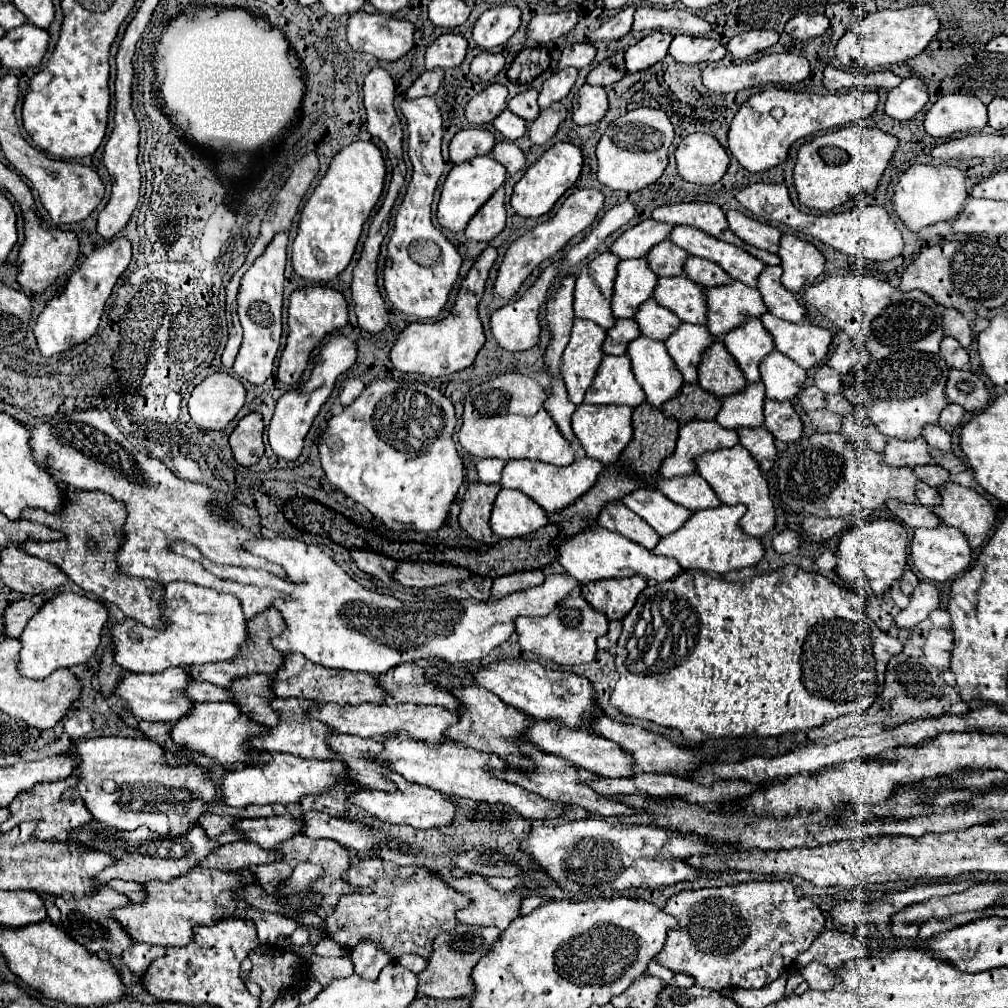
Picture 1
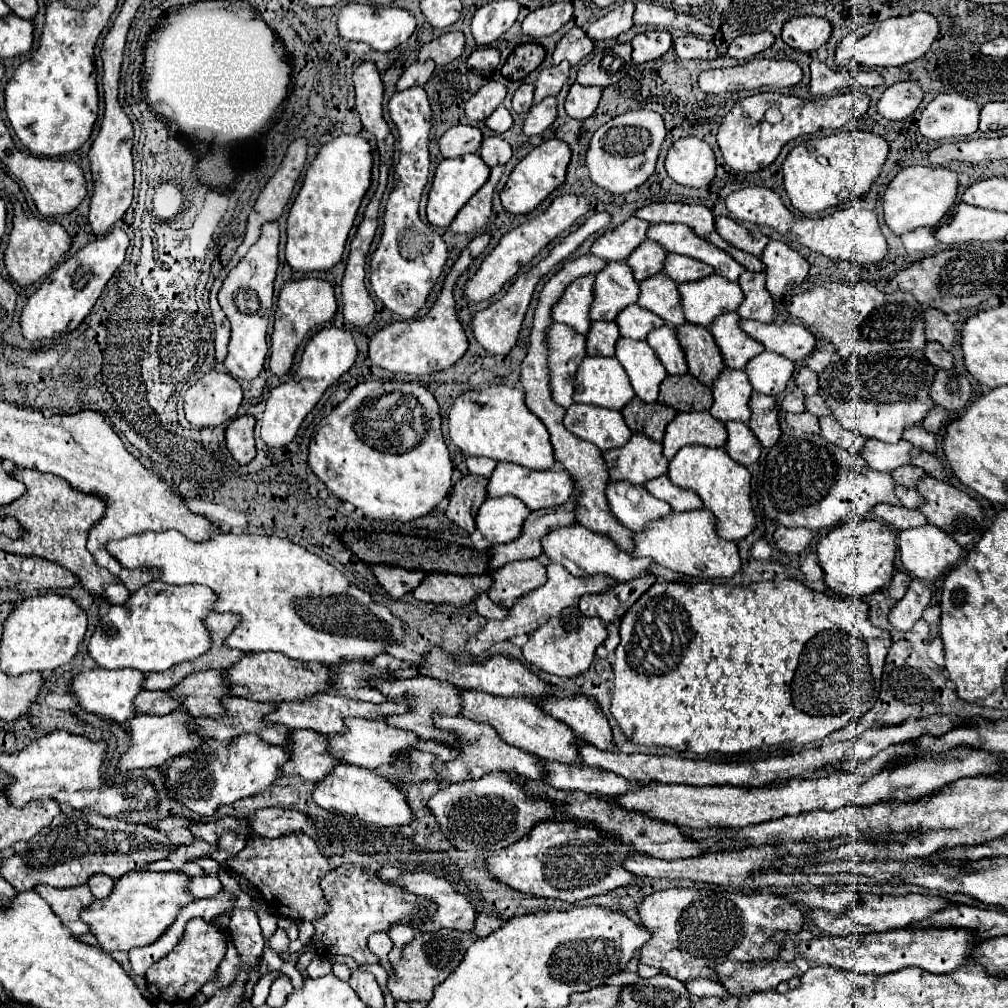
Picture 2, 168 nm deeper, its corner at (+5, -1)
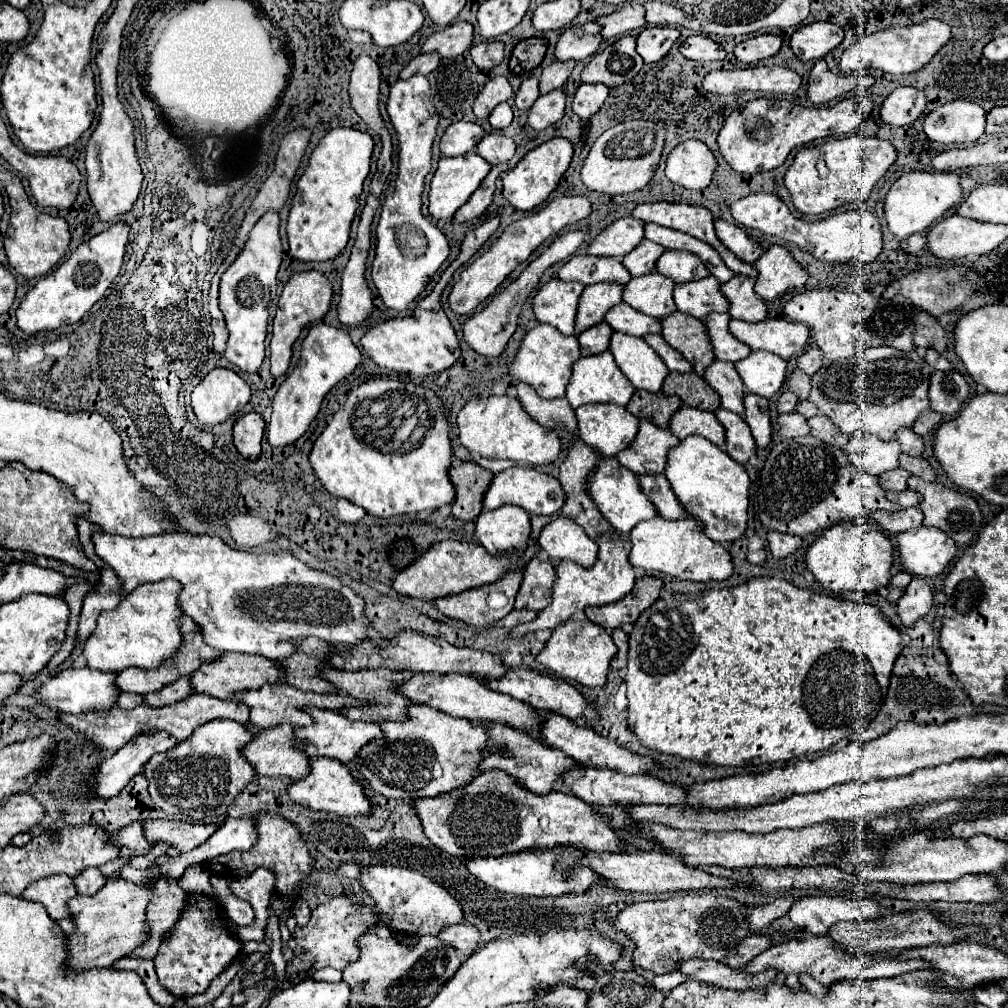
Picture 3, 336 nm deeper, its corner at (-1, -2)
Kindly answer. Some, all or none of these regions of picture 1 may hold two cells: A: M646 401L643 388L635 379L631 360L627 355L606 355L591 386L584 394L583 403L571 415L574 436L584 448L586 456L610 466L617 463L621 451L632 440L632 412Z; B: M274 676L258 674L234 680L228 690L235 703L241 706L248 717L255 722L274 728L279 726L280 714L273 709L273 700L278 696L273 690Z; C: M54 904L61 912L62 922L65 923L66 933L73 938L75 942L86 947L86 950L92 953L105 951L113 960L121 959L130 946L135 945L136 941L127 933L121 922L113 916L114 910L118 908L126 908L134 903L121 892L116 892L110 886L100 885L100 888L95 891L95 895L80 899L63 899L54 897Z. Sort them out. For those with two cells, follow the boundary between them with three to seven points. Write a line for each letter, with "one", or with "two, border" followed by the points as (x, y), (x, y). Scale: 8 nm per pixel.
A: two, border (583, 403), (625, 404), (633, 408)
B: one
C: one

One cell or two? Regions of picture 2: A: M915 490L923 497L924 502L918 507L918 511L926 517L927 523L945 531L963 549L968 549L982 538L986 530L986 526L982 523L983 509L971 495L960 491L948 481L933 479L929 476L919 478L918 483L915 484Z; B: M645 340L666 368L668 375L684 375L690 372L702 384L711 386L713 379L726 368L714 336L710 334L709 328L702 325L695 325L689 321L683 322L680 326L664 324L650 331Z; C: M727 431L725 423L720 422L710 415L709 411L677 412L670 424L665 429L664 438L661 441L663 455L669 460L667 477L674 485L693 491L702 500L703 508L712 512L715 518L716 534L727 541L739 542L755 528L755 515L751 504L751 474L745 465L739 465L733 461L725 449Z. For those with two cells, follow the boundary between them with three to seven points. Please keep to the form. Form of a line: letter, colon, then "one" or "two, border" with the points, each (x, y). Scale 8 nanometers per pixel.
A: one
B: two, border (675, 326), (675, 335), (689, 371)
C: two, border (724, 448), (711, 447), (704, 444), (687, 444), (682, 446), (669, 460)

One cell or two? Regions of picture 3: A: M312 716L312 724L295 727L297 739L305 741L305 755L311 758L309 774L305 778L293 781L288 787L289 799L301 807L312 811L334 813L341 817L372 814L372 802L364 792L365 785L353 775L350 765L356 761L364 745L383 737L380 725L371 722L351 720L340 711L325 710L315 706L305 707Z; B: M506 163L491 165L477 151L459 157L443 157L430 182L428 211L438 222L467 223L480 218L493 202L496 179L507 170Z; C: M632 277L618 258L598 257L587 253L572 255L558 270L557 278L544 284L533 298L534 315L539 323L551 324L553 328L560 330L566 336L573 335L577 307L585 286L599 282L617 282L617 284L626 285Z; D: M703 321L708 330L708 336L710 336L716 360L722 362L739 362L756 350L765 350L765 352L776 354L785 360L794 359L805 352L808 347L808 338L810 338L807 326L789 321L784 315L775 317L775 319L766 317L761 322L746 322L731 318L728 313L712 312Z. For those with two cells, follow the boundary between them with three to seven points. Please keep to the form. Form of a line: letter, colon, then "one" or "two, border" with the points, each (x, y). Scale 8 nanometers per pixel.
A: two, border (311, 759), (327, 757), (337, 759), (343, 764)
B: two, border (492, 165), (479, 185), (454, 214), (453, 220)
C: two, border (556, 278), (562, 281), (579, 281), (585, 285)
D: two, border (731, 318), (728, 322), (729, 331), (752, 350)

